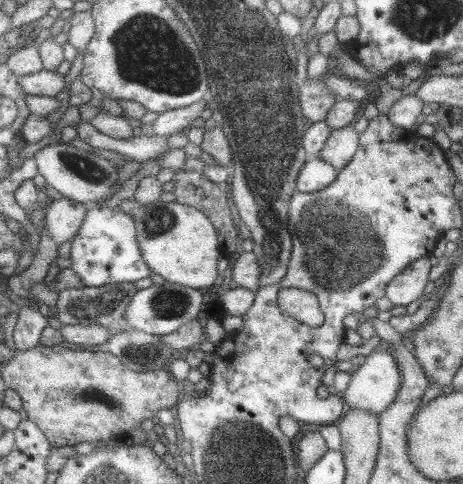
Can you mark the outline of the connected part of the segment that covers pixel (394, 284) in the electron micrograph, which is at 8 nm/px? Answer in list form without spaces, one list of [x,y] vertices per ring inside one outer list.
[[[430,255],[412,261],[388,283],[386,298],[390,299],[396,311],[402,311],[410,302],[418,300],[424,292],[431,289],[428,274],[434,263]]]

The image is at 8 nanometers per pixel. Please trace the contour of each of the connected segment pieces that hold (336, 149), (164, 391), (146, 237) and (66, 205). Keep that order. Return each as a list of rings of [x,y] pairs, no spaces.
[[[348,124],[331,132],[324,147],[318,152],[318,157],[339,171],[350,163],[358,147],[359,134],[353,124]]]
[[[44,343],[32,350],[17,350],[16,354],[7,362],[2,364],[1,376],[7,380],[8,387],[15,389],[25,401],[25,410],[29,413],[29,419],[36,422],[44,430],[44,433],[51,440],[52,445],[56,447],[72,446],[82,442],[93,443],[96,441],[110,442],[112,438],[118,439],[120,436],[124,439],[129,436],[129,432],[139,429],[142,422],[146,419],[156,417],[156,414],[161,409],[175,410],[180,400],[183,397],[181,383],[179,383],[167,368],[152,370],[149,372],[135,372],[130,367],[126,366],[122,360],[118,359],[111,353],[106,353],[103,348],[93,350],[69,350],[61,345],[48,346]]]
[[[178,201],[156,202],[140,205],[133,213],[136,238],[140,252],[151,272],[160,274],[168,282],[206,290],[216,285],[218,258],[224,255],[212,221],[197,208]]]
[[[62,197],[51,202],[47,216],[47,226],[56,242],[66,244],[78,234],[89,205]]]

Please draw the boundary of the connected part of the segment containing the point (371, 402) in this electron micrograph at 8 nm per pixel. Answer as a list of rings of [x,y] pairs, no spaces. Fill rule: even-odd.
[[[380,346],[354,374],[351,375],[351,382],[348,389],[341,394],[345,408],[369,412],[372,415],[380,415],[395,400],[401,388],[401,373],[397,358],[388,346]]]

